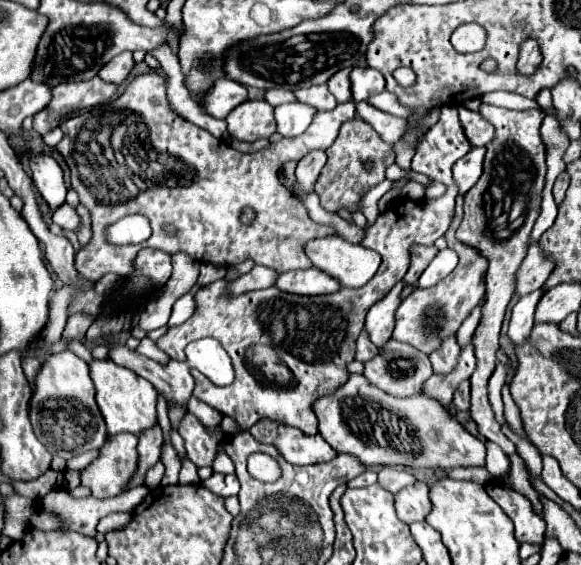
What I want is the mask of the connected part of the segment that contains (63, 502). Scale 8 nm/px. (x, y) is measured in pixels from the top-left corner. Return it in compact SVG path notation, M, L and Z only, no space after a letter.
M138 487L132 491L125 491L113 498L102 499L74 499L64 489L52 489L46 497L38 499L36 505L46 511L54 511L64 519L64 529L80 531L82 535L94 537L97 533L96 525L102 517L116 511L132 511L140 505L148 495L146 487Z

